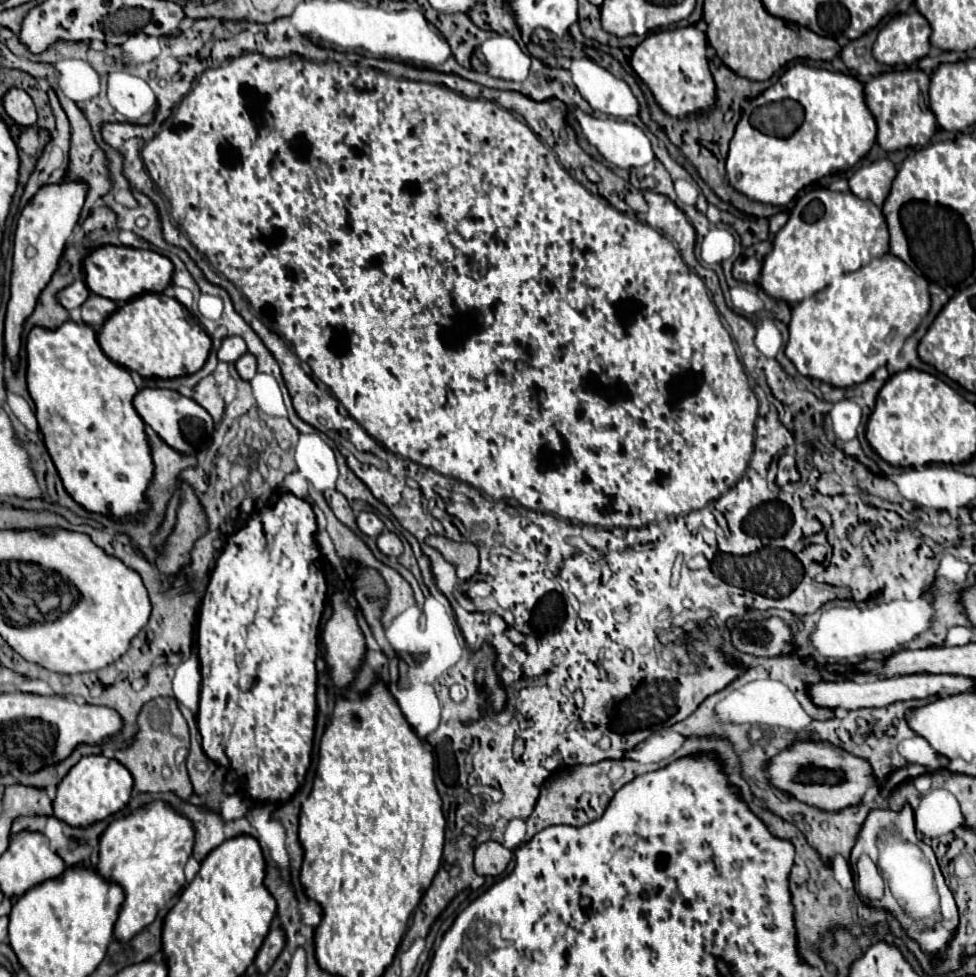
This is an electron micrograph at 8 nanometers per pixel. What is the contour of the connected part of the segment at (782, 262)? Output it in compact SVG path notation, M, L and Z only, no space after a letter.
M812 189L806 191L802 197L798 197L794 209L790 211L788 223L776 233L772 251L764 257L762 273L760 273L760 287L762 291L772 299L782 299L790 305L818 293L828 285L832 277L838 277L842 273L850 273L872 261L874 257L880 257L888 253L888 229L882 211L872 203L858 199L852 193L836 193L830 189Z

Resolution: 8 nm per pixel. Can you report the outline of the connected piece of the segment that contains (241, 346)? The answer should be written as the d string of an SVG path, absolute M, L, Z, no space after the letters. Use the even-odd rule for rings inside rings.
M226 337L218 349L218 361L224 361L224 363L236 363L242 355L246 353L246 343L242 337Z

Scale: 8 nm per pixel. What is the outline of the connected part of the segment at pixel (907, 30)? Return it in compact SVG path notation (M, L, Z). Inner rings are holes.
M920 13L898 15L878 33L872 55L884 65L910 65L928 55L928 37L930 25Z

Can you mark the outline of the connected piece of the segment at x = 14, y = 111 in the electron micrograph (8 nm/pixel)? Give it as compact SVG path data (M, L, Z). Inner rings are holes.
M10 89L4 95L4 111L12 117L18 125L28 127L36 123L36 109L30 95L22 89Z

